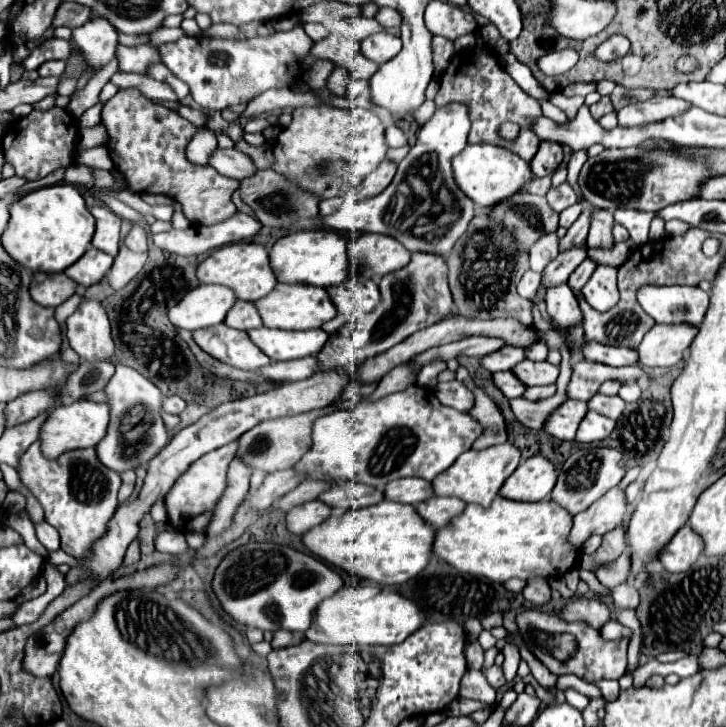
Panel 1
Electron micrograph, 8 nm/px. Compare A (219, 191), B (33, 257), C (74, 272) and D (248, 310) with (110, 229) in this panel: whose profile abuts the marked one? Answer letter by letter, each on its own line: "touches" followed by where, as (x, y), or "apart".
A: apart
B: touches (95, 223)
C: touches (103, 251)
D: apart

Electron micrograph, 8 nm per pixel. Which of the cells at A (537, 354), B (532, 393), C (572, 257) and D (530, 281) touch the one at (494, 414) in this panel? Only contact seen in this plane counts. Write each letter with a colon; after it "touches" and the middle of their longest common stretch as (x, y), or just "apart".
A: apart
B: apart
C: apart
D: apart

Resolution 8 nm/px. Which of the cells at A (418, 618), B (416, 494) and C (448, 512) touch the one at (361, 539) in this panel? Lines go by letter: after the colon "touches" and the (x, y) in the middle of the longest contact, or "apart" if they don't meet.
A: touches (381, 584)
B: touches (400, 502)
C: touches (424, 518)

